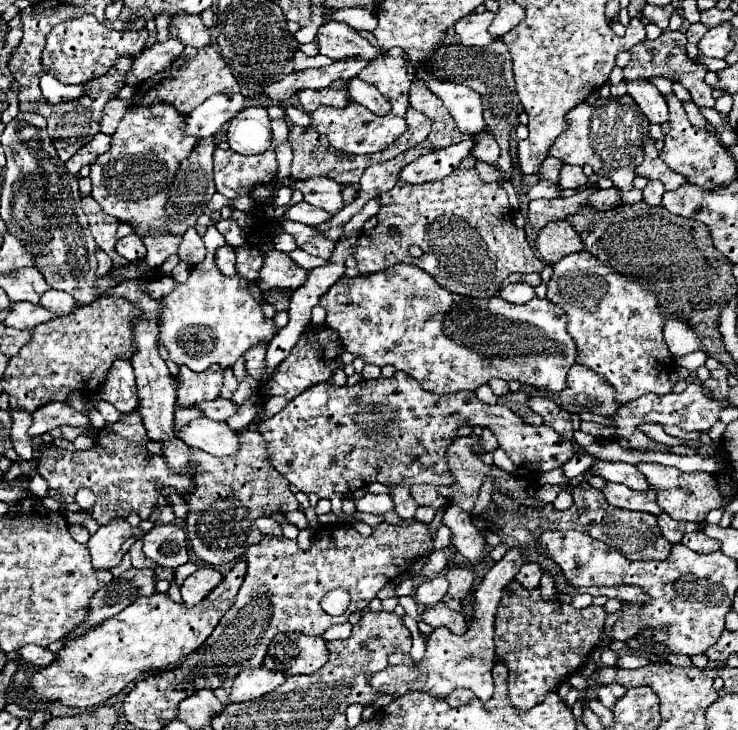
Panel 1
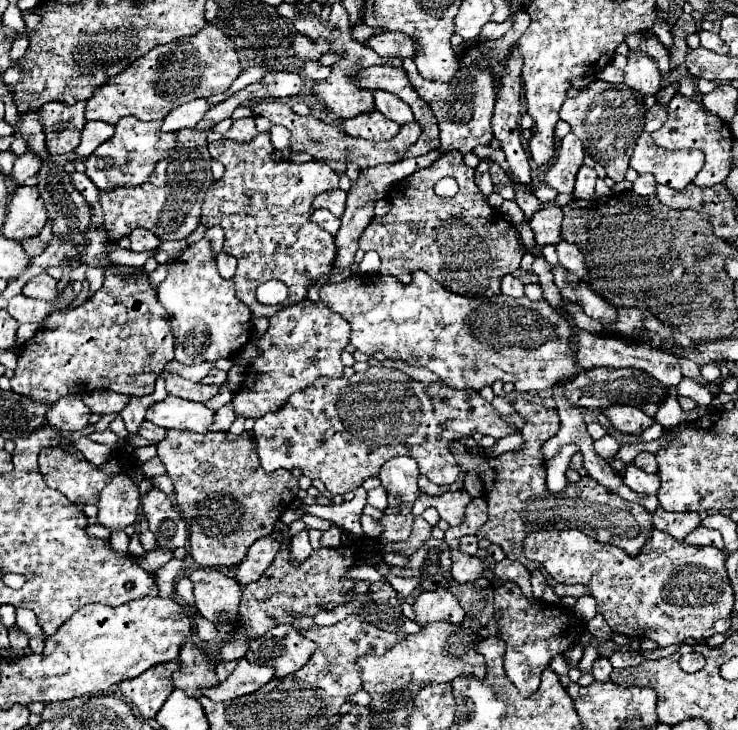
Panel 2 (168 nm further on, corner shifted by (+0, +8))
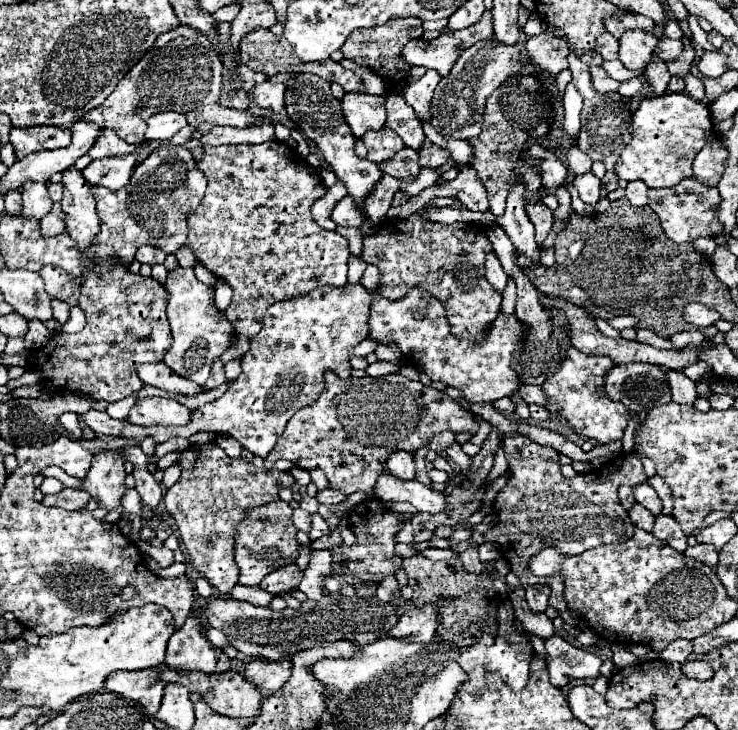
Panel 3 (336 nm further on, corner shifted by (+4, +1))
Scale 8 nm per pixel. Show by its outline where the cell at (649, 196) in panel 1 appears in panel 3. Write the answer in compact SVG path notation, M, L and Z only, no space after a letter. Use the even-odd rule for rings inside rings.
M631 181L631 183L627 183L627 187L625 187L625 197L627 197L633 205L643 207L643 205L647 205L647 191L649 191L649 187L647 187L643 181Z

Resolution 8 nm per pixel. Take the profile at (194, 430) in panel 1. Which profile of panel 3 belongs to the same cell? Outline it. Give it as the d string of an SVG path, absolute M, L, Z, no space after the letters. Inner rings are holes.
M145 397L137 401L129 415L125 417L129 423L153 427L153 425L185 425L191 421L191 409L181 405L175 399L163 399L163 397Z

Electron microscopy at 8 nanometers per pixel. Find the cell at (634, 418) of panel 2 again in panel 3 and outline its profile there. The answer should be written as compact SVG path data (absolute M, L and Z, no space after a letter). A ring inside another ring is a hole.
M569 347L567 357L561 363L559 371L553 377L549 377L547 383L541 387L547 397L547 411L551 419L561 421L573 433L585 439L593 439L597 443L611 443L615 439L621 439L629 423L627 407L617 401L611 401L605 395L603 387L605 375L613 367L615 363L605 355L585 355L575 347Z

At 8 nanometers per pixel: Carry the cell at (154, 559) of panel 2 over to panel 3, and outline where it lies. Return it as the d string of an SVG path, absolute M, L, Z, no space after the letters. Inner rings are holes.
M149 545L147 553L149 553L149 557L153 557L161 567L169 567L169 565L175 563L173 551L167 549L167 547L151 547L151 545Z

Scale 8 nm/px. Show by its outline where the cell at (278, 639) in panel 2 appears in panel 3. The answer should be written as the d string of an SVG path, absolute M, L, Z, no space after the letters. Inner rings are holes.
M255 659L245 665L245 679L249 679L249 683L253 683L261 691L263 699L279 691L289 677L291 677L291 659L281 661Z

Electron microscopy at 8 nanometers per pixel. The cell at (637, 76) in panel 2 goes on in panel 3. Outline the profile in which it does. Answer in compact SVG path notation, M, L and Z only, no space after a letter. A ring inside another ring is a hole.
M629 29L621 35L619 43L621 43L619 61L623 61L623 65L629 69L645 69L657 45L657 37L653 33Z

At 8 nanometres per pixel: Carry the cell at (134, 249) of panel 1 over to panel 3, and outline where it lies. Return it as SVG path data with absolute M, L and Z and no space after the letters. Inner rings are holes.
M149 245L139 247L139 249L137 249L137 255L135 255L135 259L137 259L139 263L147 263L147 265L163 263L165 257L167 257L167 255L165 255L161 249L157 249L157 247L149 247Z

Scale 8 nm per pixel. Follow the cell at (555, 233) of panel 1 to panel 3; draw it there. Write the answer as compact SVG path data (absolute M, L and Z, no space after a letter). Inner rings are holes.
M527 203L525 211L527 211L531 223L535 225L537 243L543 243L549 229L551 229L551 225L553 225L553 211L543 203Z

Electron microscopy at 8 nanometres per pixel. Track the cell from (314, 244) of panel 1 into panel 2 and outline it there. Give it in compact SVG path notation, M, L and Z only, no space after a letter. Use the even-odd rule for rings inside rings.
M315 210L313 214L311 214L311 220L317 224L317 226L321 226L323 230L327 230L329 234L337 234L337 228L339 228L339 224L341 224L341 220L337 218L337 216L333 216L329 210Z

